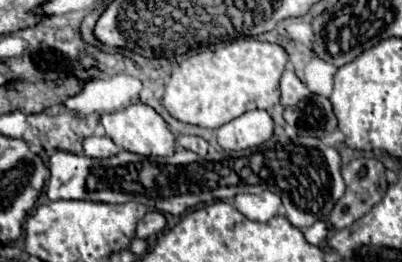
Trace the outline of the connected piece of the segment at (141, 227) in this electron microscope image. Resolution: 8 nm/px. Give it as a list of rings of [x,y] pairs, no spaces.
[[[148,212],[148,214],[138,222],[136,238],[144,238],[144,240],[148,240],[150,236],[158,234],[164,226],[166,226],[166,218],[164,218],[164,214],[160,214],[160,212]]]

